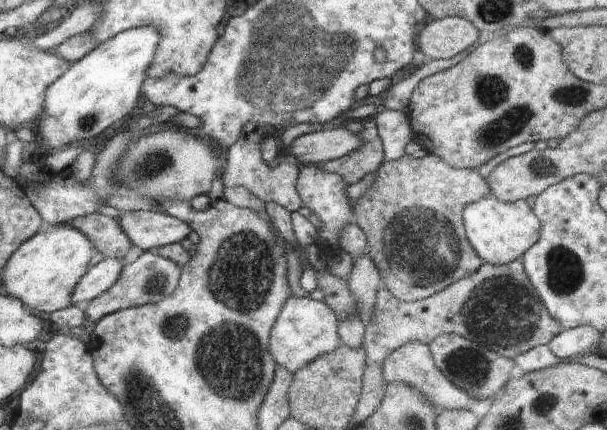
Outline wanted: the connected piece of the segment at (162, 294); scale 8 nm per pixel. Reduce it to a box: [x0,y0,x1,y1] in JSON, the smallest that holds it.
[83,252,182,323]

